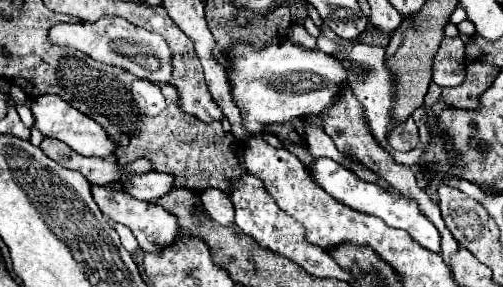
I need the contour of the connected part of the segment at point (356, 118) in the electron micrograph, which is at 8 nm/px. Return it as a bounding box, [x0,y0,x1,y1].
[321,87,459,265]

